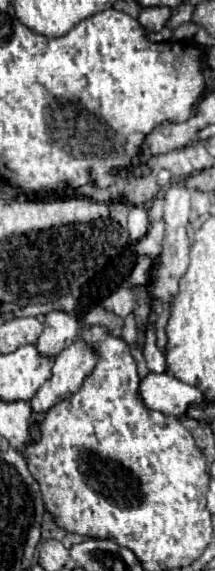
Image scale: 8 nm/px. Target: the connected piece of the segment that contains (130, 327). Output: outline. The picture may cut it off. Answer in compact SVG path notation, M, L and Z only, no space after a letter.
M132 313L124 319L122 339L124 339L130 347L132 347L132 345L136 345L136 339L138 339L138 329L136 329L136 321L134 321L134 315L132 315Z

